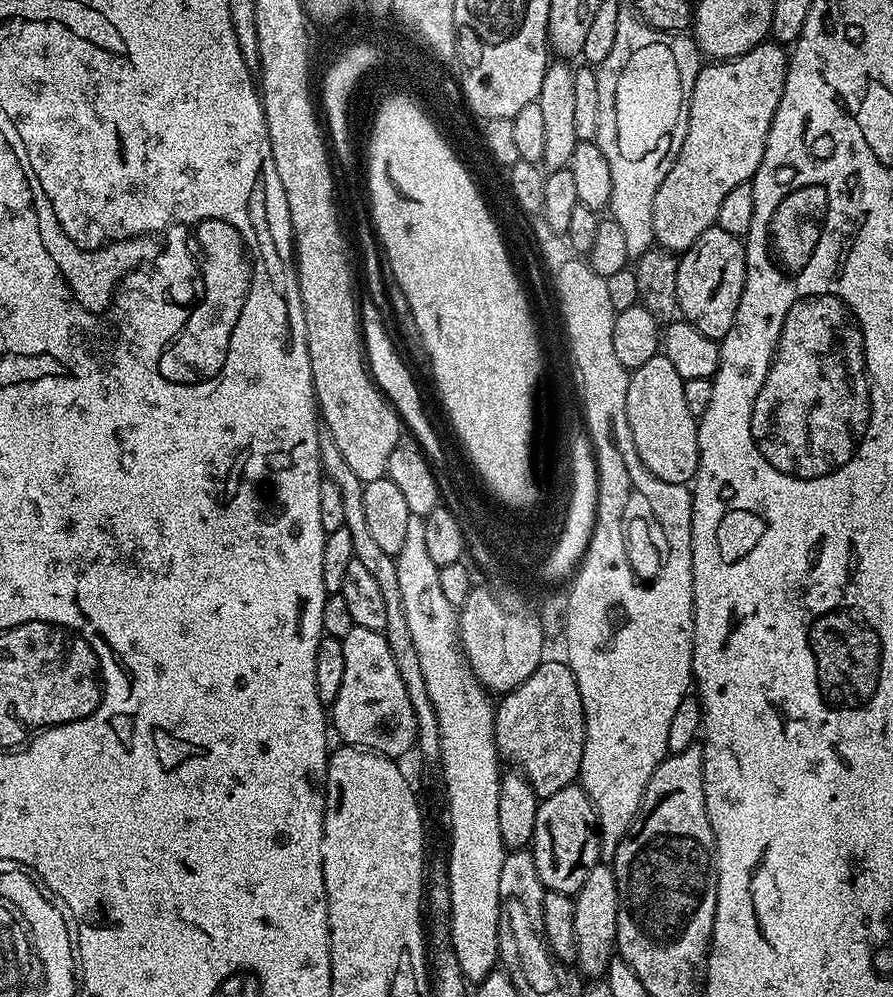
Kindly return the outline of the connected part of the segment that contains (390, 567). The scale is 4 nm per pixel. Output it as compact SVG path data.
M327 430L320 434L320 466L323 475L331 480L332 485L338 490L344 519L344 528L350 530L351 537L354 538L355 560L362 562L370 574L374 574L374 579L378 582L378 587L382 593L382 598L386 601L386 626L383 634L386 638L386 646L390 646L390 654L394 657L394 662L398 665L398 672L402 674L402 682L406 685L406 692L414 702L427 701L428 691L426 682L422 678L422 666L418 666L418 653L414 651L414 642L410 639L410 626L406 623L406 610L402 610L402 590L398 590L398 566L396 558L386 554L386 550L378 547L378 542L373 538L370 525L366 522L366 502L362 498L364 493L364 481L350 470L346 458L342 458L342 450L338 450L338 445L334 443L334 438Z

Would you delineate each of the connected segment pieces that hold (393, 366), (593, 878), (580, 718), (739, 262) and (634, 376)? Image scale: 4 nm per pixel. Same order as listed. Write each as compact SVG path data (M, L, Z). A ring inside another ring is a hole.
M369 296L363 297L359 301L358 307L360 309L365 356L368 360L368 368L371 370L376 384L391 402L405 429L407 431L409 429L412 432L414 436L412 438L415 440L417 447L420 448L433 465L439 466L444 460L444 448L429 416L426 414L416 380L407 364L402 360L384 324L384 312L377 308Z
M607 863L595 864L586 874L586 882L574 893L576 905L574 906L574 938L576 939L576 962L575 967L580 968L584 976L588 978L600 978L608 971L608 964L614 958L616 946L616 927L618 926L618 886L612 873L611 867Z
M545 659L511 692L505 692L499 697L496 709L496 749L501 757L508 760L524 773L525 778L534 786L536 795L543 798L550 794L558 794L568 784L577 783L582 766L582 750L584 749L584 707L578 694L578 682L563 659Z
M710 227L679 257L678 266L678 312L683 319L694 326L694 330L702 330L706 338L721 341L734 326L734 318L738 314L738 302L742 298L742 290L746 282L746 254L744 240L734 234L726 234L726 230Z
M662 354L631 369L628 377L626 422L630 422L630 434L634 434L638 458L642 458L650 474L662 478L667 484L688 484L695 480L698 470L698 420L686 406L684 382L670 358Z

